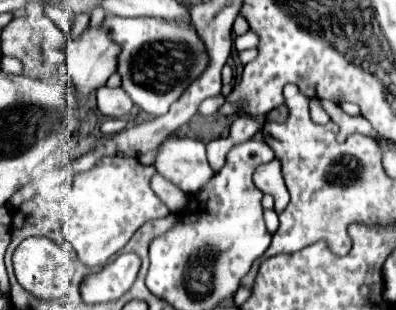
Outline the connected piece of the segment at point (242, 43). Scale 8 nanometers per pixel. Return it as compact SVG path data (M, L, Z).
M251 30L243 36L237 36L235 38L235 48L237 48L237 52L243 52L247 48L257 48L257 36L253 36Z

